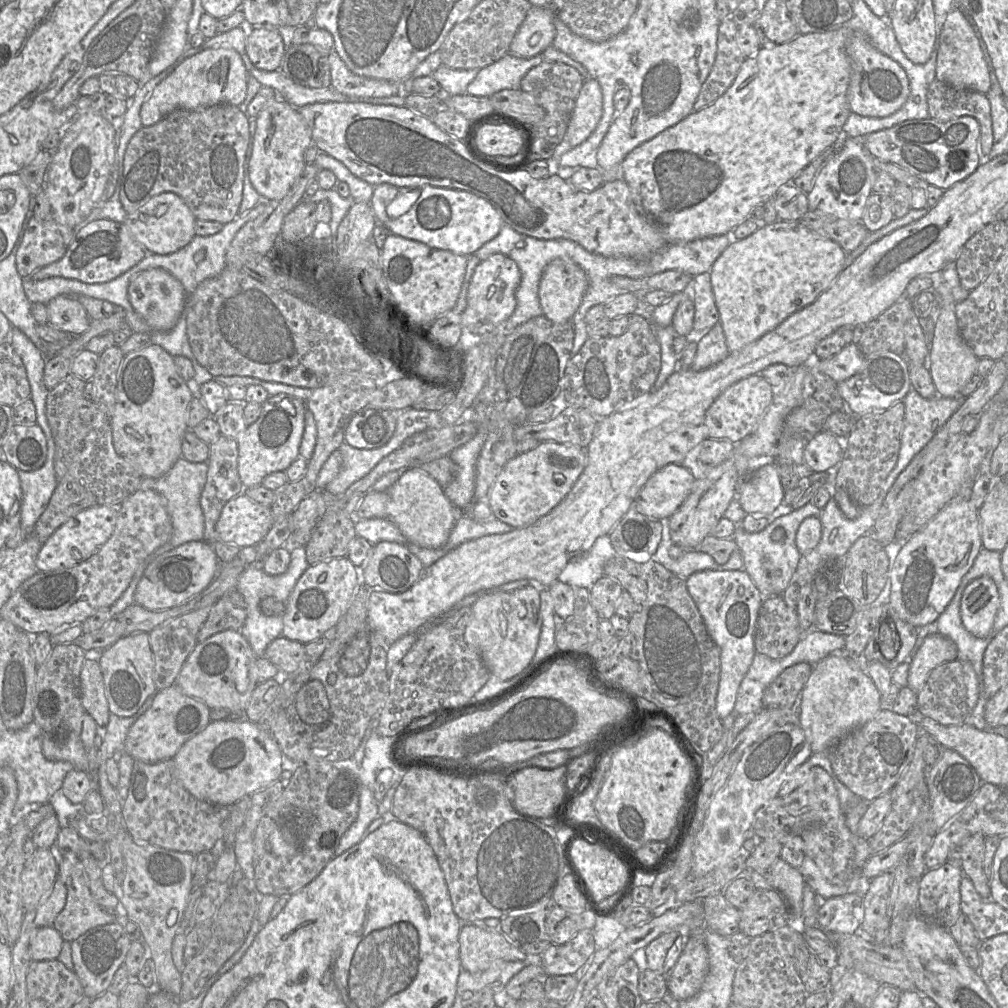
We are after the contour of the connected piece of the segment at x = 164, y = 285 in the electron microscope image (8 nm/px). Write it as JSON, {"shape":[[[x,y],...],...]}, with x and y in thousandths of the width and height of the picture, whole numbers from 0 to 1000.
{"shape":[[[160,266],[147,267],[135,272],[127,284],[130,306],[139,313],[151,329],[165,329],[171,326],[182,313],[185,289],[181,282],[167,269]]]}

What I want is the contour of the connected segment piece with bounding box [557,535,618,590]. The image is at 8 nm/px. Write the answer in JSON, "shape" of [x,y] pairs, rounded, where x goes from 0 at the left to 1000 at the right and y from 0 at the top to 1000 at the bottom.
{"shape":[[[604,531],[595,532],[583,548],[564,557],[553,575],[585,585],[591,576],[599,571],[600,560],[611,552],[613,551]]]}

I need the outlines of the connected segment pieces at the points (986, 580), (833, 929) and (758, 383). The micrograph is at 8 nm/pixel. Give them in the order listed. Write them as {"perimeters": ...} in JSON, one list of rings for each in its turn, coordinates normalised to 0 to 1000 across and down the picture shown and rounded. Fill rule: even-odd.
{"perimeters":[[[[981,571],[969,573],[959,580],[954,590],[954,618],[966,631],[983,633],[990,603],[991,587],[985,574]]],[[[839,886],[817,892],[811,904],[813,921],[828,927],[850,927],[857,912],[856,890]]],[[[746,372],[722,384],[701,406],[699,423],[701,435],[728,440],[744,432],[753,422],[766,400],[768,385],[753,372]]]]}

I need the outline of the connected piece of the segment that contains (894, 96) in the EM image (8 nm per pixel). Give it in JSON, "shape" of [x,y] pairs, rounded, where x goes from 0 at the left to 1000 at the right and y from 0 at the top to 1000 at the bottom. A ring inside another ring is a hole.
{"shape":[[[847,33],[840,41],[839,53],[844,71],[840,99],[845,112],[858,116],[879,116],[900,100],[903,84],[898,69],[886,59],[871,51],[854,33]]]}

